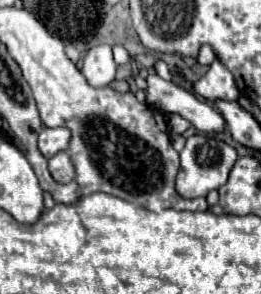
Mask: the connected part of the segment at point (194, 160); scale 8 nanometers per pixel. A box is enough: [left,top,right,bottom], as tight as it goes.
[177,135,237,199]

